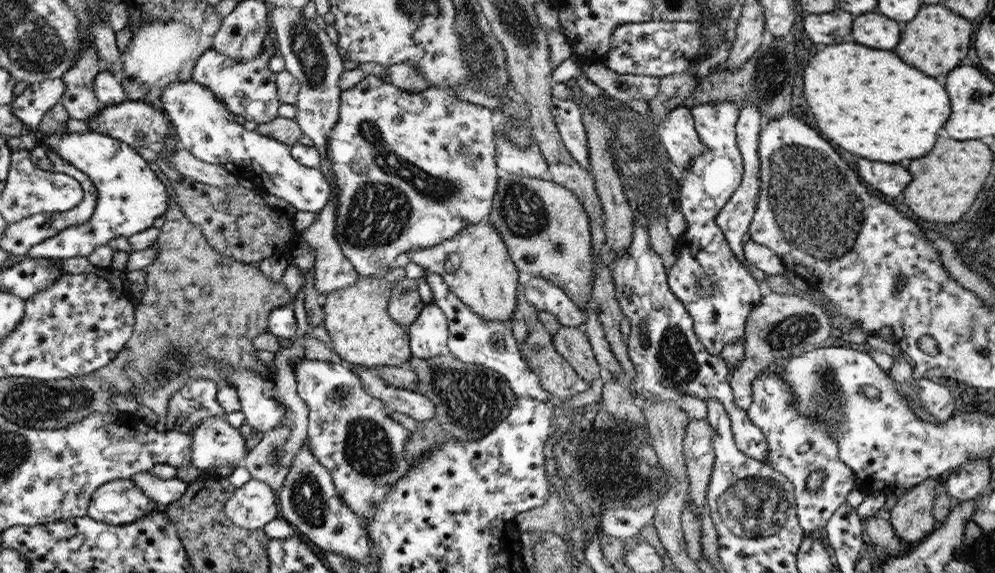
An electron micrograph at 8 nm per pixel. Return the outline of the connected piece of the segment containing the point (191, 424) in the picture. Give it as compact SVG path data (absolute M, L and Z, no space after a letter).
M201 378L171 394L165 430L188 434L201 420L226 414L216 400L218 389L219 386L213 380Z

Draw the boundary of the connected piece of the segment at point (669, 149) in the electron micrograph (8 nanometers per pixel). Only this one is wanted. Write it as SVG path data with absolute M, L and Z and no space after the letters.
M679 105L660 121L660 126L656 128L660 144L680 170L687 170L695 156L708 151L698 140L688 107Z

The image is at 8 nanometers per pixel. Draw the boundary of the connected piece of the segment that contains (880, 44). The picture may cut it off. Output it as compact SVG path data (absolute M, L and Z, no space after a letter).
M878 12L862 14L854 20L852 36L858 44L866 44L870 48L890 50L900 42L900 26L894 20L886 18Z

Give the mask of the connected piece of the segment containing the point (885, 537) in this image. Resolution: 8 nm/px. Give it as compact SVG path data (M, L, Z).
M866 517L860 520L862 531L865 532L866 541L881 548L890 556L898 557L912 548L913 545L902 542L899 536L890 526L890 522L880 518Z

